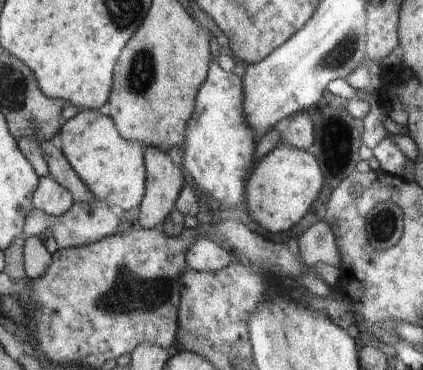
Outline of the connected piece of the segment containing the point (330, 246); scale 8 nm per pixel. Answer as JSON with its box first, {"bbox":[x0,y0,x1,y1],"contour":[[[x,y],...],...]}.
{"bbox":[298,221,340,266],"contour":[[[319,221],[298,239],[301,256],[307,265],[315,266],[317,262],[326,262],[338,266],[340,262],[335,234],[330,226]]]}

